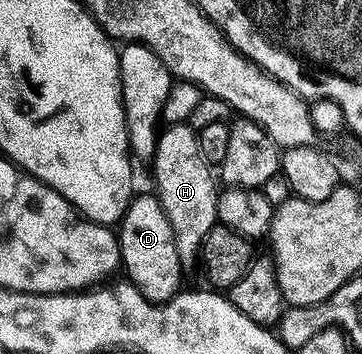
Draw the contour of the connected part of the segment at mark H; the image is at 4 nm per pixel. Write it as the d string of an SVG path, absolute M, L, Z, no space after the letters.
M187 122L180 123L163 132L160 144L156 146L156 190L161 207L173 226L174 241L177 243L178 257L183 266L190 269L198 263L204 250L206 237L218 226L218 201L216 191L217 176L213 168L202 157L200 137Z

